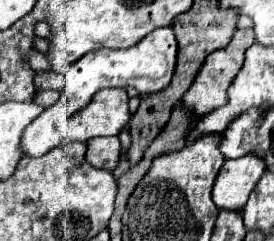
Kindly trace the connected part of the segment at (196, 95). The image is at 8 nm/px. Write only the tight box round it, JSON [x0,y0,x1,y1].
[183,29,255,115]

